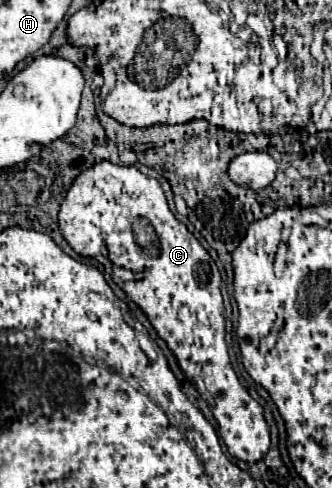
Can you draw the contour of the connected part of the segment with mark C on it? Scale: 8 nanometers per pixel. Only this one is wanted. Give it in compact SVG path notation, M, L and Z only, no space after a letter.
M102 161L86 171L82 171L70 191L66 193L60 215L58 215L60 231L70 247L82 257L98 259L104 269L112 275L112 267L126 267L134 273L144 273L144 295L154 295L150 301L144 297L144 303L138 305L146 311L148 305L154 307L152 327L158 335L168 343L170 351L176 355L180 369L184 375L194 381L200 395L210 403L210 409L218 421L220 435L228 447L228 453L246 461L260 461L270 449L270 427L264 419L264 409L250 397L250 393L240 385L228 357L228 347L224 341L224 305L220 295L220 271L208 251L200 245L200 241L180 223L170 211L162 185L158 179L140 173L134 165L114 165L110 161Z

